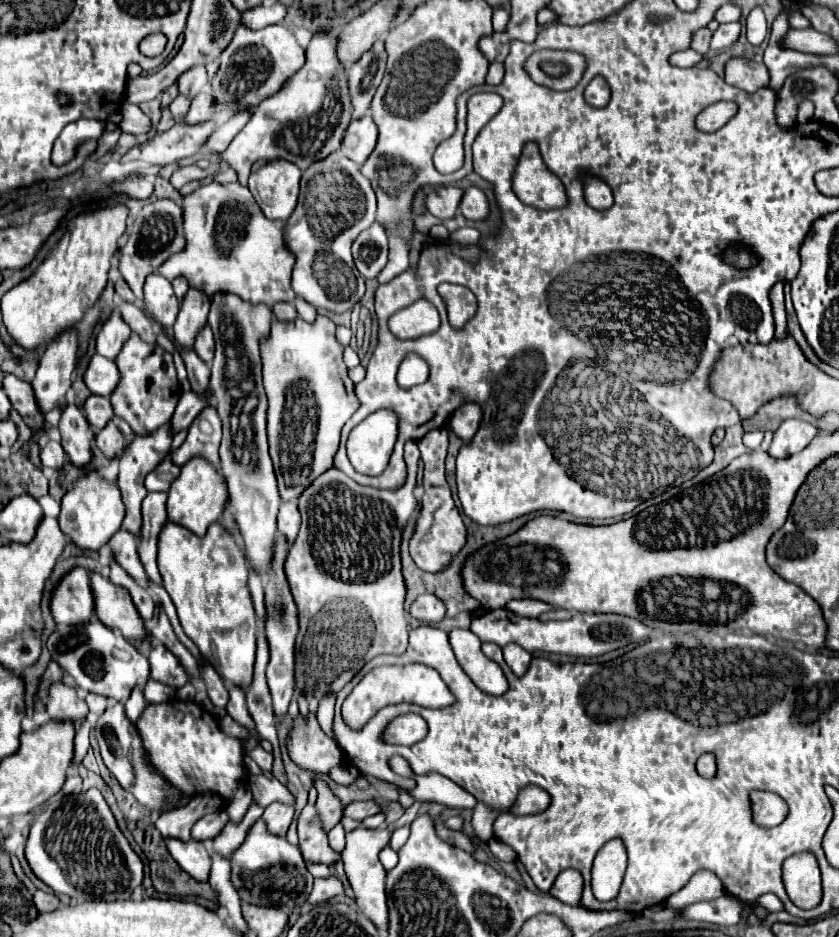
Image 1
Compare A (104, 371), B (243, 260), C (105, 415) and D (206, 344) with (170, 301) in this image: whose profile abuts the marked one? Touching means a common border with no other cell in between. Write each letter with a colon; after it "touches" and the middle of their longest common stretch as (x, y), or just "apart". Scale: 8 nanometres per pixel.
A: apart
B: touches (164, 277)
C: apart
D: apart

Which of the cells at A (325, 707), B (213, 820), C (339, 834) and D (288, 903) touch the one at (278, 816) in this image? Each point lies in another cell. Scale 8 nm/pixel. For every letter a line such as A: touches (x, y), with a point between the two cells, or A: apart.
A: apart
B: apart
C: apart
D: touches (270, 831)

